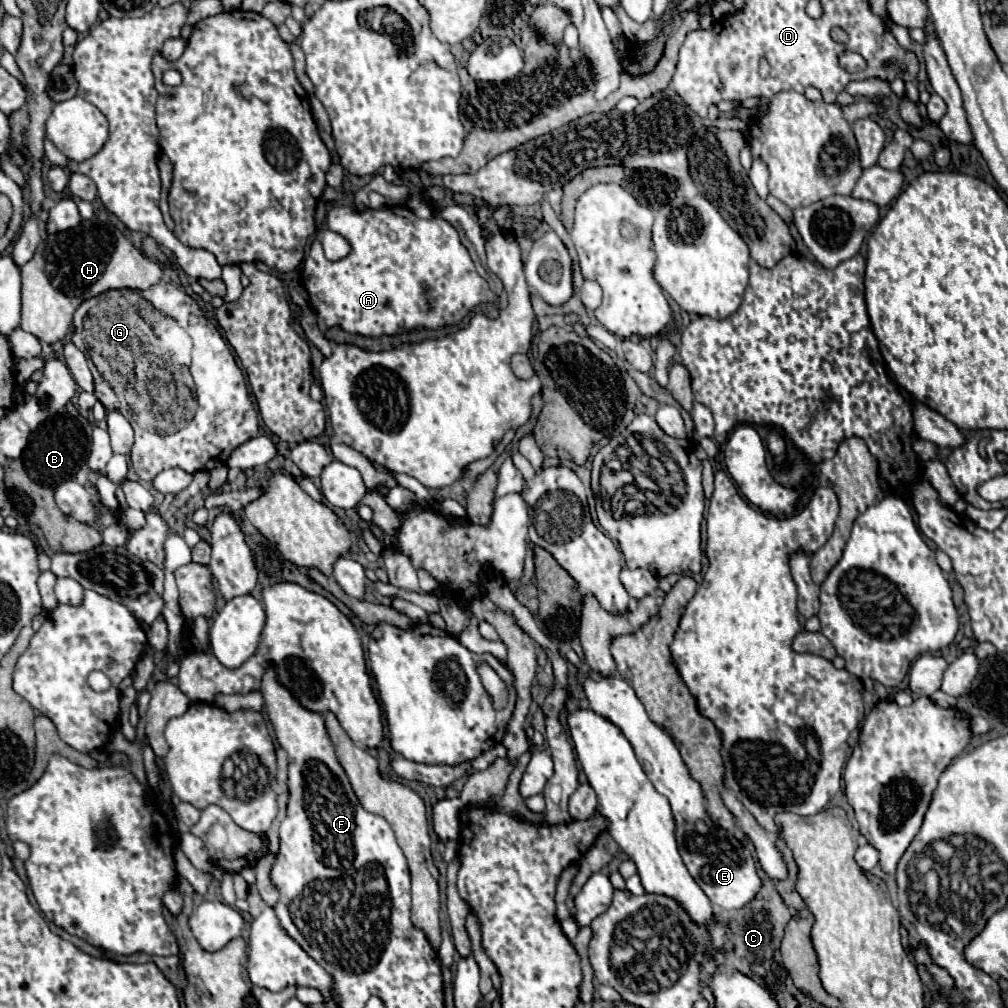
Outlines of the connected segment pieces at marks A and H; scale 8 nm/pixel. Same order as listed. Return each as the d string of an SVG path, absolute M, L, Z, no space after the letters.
M340 206L328 210L326 224L332 232L342 234L350 242L352 252L344 260L330 262L324 258L322 244L314 240L310 254L304 260L302 284L310 294L310 306L318 316L318 328L322 332L332 326L340 326L352 334L382 336L406 332L418 326L440 328L460 322L480 302L494 302L496 298L486 280L476 272L476 266L462 244L458 230L440 216L424 220L406 206L388 206L362 212L352 212L350 208Z
M82 220L74 234L64 230L46 236L32 260L20 266L22 272L22 322L20 328L52 344L64 338L72 324L72 314L80 302L112 288L146 290L162 280L162 264L144 256L118 228Z

